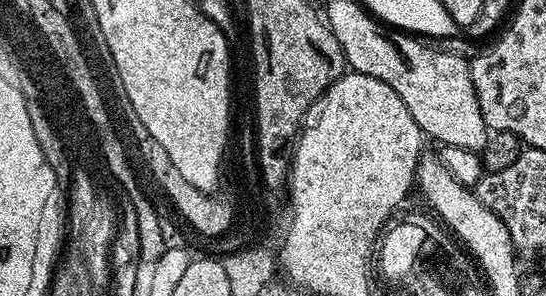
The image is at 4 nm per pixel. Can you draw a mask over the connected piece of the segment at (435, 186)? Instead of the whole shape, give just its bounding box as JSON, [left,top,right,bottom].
[416,157,512,262]

